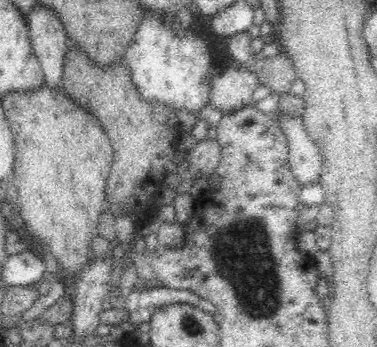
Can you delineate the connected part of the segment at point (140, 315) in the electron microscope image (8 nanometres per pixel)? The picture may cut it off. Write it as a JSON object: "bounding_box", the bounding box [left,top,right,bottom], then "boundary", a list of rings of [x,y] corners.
{"bounding_box":[124,286,218,326],"boundary":[[[157,286],[147,291],[135,289],[124,305],[131,314],[131,319],[128,322],[136,326],[142,323],[150,323],[156,310],[170,306],[170,304],[190,304],[190,306],[194,306],[194,308],[211,316],[214,316],[218,311],[210,301],[202,299],[192,292],[166,288],[159,289]]]}

